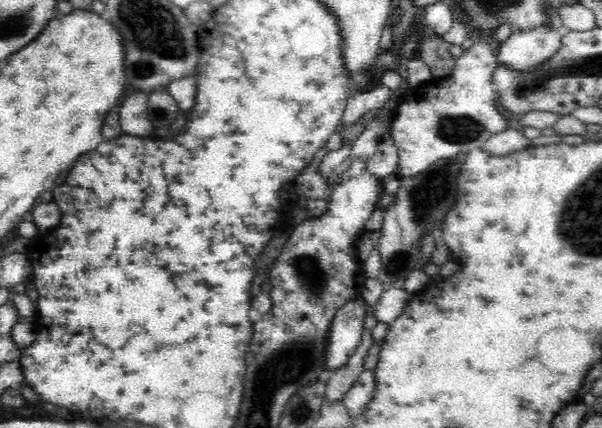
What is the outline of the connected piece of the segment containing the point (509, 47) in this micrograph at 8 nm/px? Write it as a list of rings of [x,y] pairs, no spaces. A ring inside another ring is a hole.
[[[550,24],[530,31],[513,31],[506,41],[498,42],[498,61],[514,70],[534,69],[561,48],[561,39],[568,33],[567,27]]]

